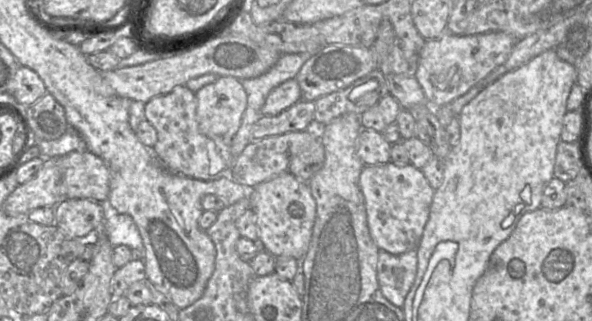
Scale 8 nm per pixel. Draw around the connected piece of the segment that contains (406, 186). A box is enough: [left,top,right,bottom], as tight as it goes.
[359,161,435,255]

